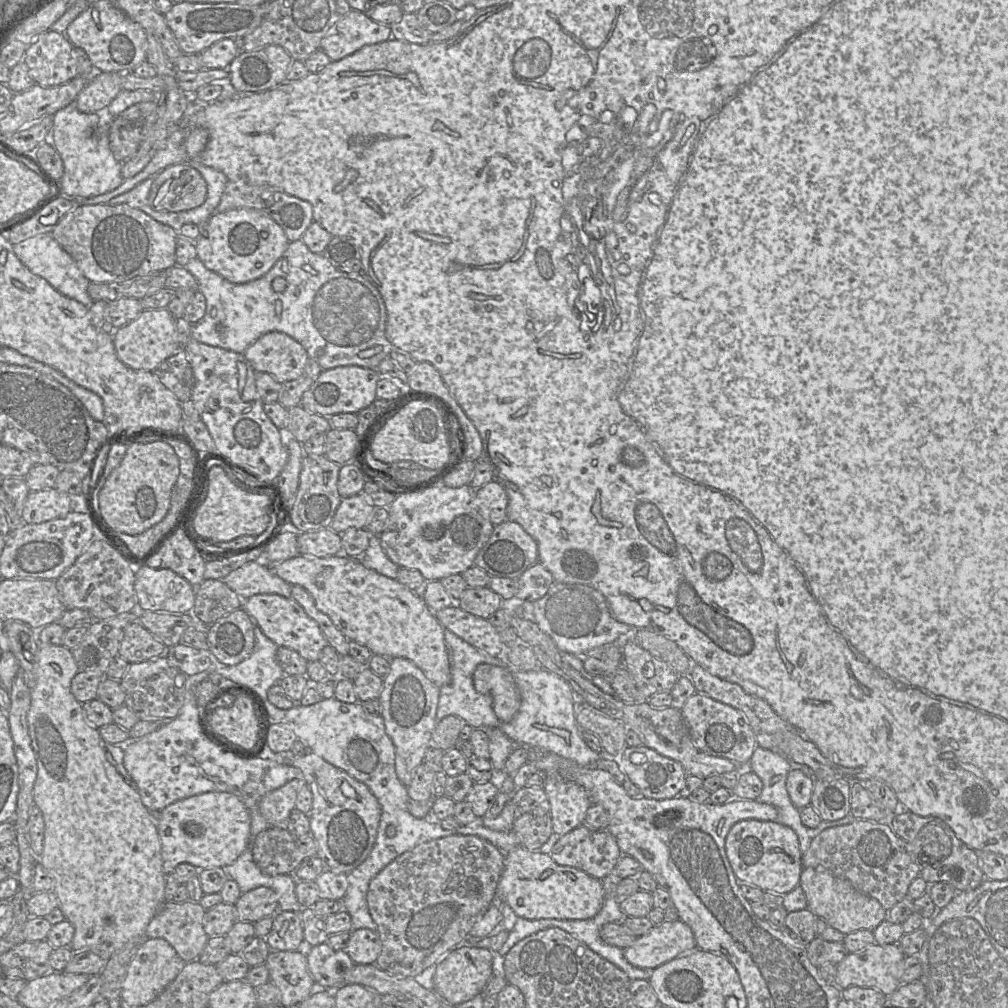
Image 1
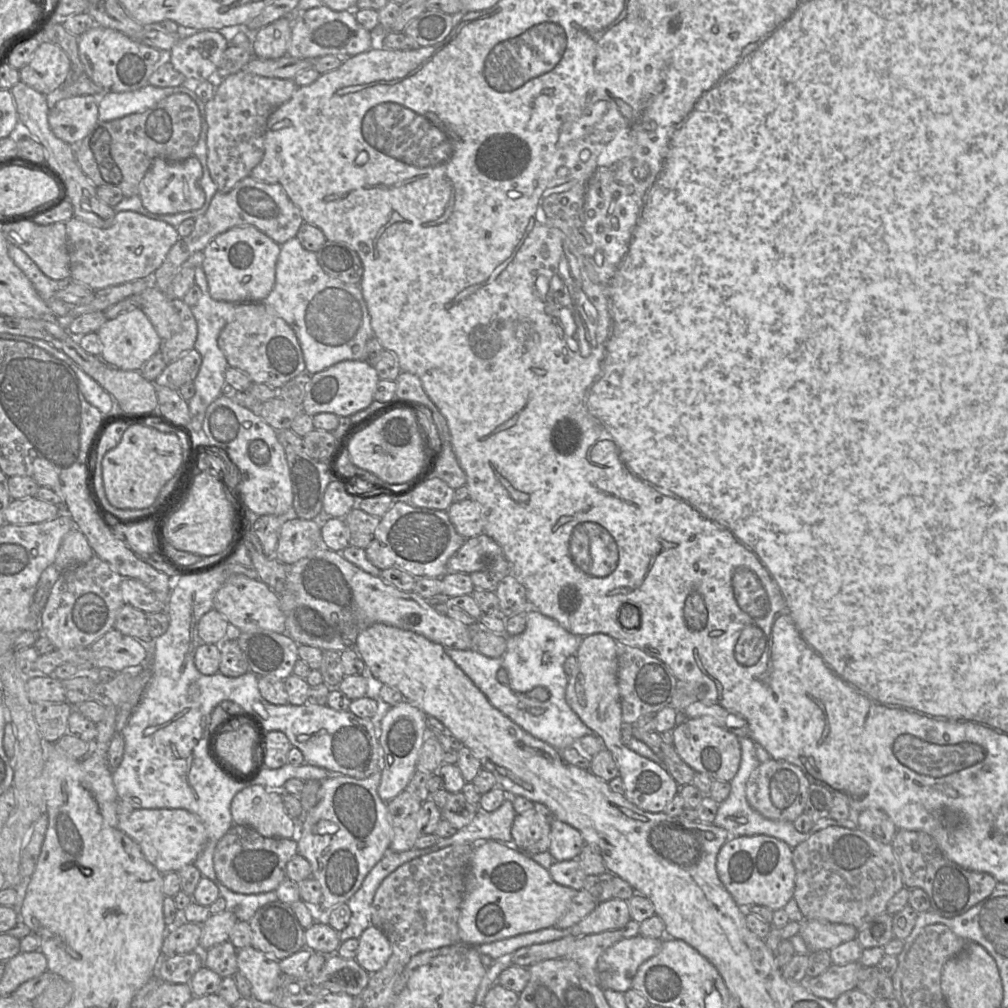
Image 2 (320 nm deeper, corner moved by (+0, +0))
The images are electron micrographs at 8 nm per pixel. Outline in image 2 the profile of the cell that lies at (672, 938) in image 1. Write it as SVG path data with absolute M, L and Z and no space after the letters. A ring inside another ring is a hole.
M637 935L607 948L597 962L598 986L621 993L632 988L638 968L659 952L662 941Z

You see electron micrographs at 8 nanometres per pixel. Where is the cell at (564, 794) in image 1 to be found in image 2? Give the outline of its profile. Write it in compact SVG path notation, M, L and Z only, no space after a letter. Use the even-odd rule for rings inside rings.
M557 819L552 821L548 852L555 861L577 859L584 844L585 841L577 829Z

